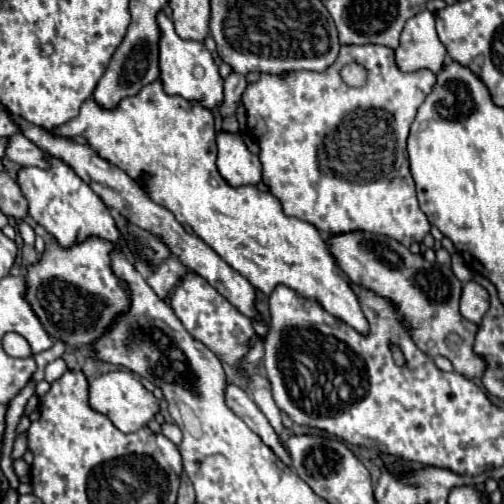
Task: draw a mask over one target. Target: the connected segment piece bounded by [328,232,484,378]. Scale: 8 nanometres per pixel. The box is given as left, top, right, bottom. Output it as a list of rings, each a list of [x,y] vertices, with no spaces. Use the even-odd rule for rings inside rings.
[[[352,232],[328,238],[328,248],[334,254],[340,270],[360,288],[372,290],[376,296],[388,300],[400,324],[406,328],[414,344],[428,356],[444,356],[452,362],[458,374],[468,378],[480,378],[484,372],[484,360],[472,352],[476,324],[462,318],[458,312],[458,300],[462,292],[460,280],[448,266],[430,264],[422,256],[414,256],[406,246],[394,238]]]

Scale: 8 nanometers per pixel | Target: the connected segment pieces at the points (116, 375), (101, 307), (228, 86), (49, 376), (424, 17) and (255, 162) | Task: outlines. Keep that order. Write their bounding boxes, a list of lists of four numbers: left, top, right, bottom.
[[88,370,158,432],[26,238,128,346],[220,72,246,118],[46,358,68,382],[396,10,446,74],[218,132,262,186]]

